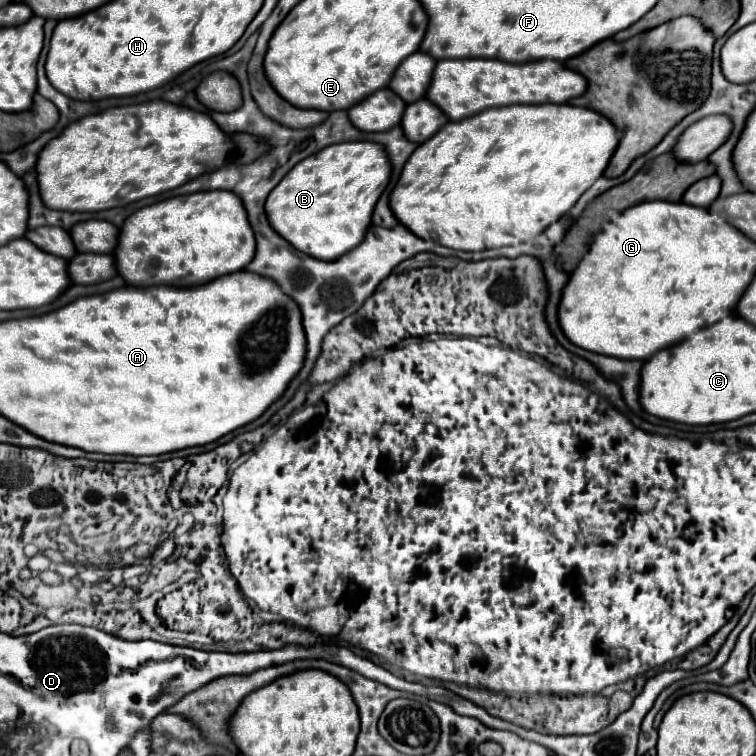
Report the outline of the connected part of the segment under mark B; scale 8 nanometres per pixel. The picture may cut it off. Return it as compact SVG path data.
M343 142L331 144L317 154L307 156L299 164L295 164L285 178L271 190L265 202L265 214L271 228L291 242L303 254L309 254L317 260L337 260L347 250L353 250L363 240L367 226L371 226L371 212L381 192L389 184L391 164L383 154L383 146L375 146L373 142Z

